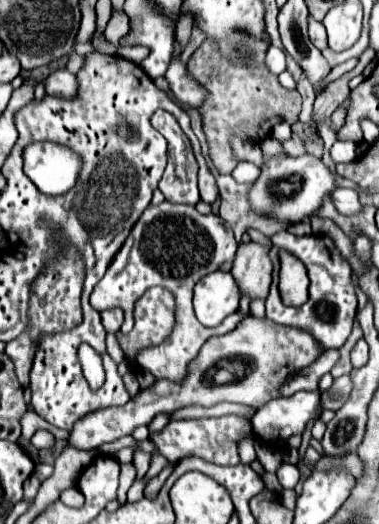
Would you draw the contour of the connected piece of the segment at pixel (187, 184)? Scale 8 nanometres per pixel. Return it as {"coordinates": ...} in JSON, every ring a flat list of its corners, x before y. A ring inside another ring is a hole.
{"coordinates":[[164,110,152,116,152,126,168,140,168,166,158,188,170,202,196,204,200,200,198,178,186,162,186,138,182,130,174,128,174,116]]}

